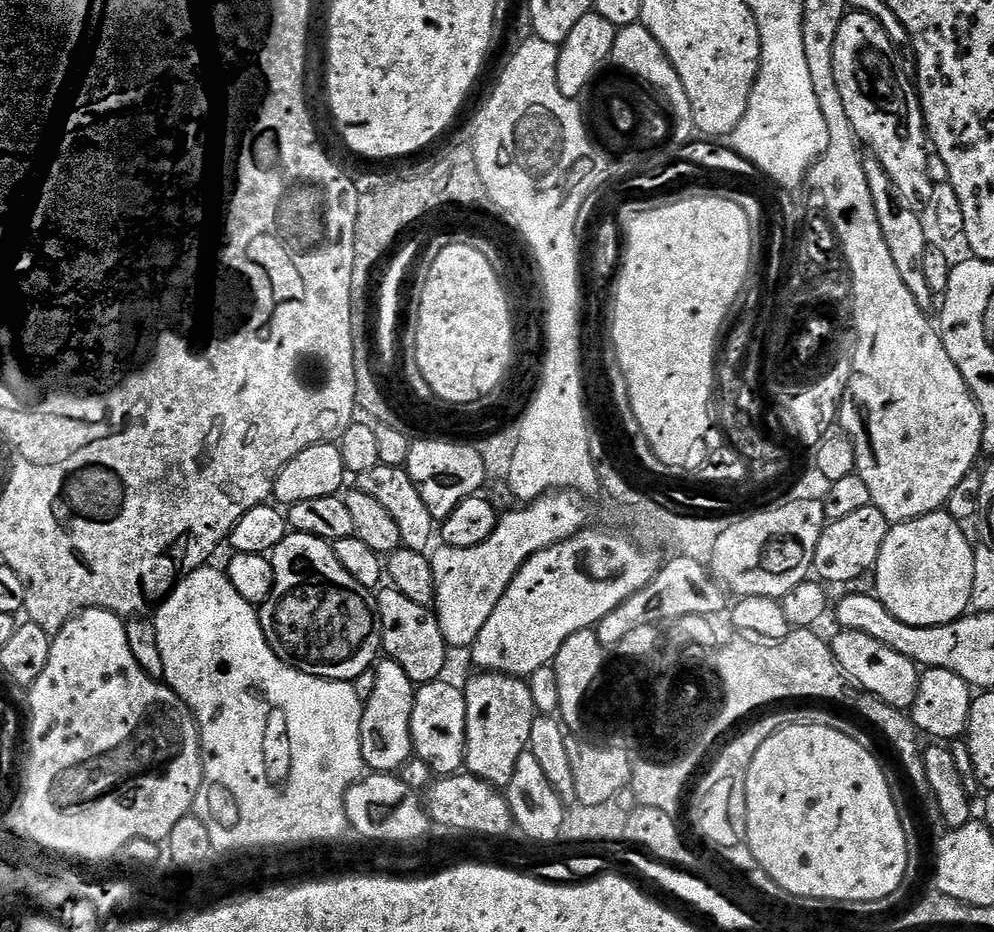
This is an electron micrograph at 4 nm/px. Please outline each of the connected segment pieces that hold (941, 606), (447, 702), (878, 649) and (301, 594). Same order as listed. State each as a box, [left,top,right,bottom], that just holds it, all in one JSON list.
[[874,511,975,628],[410,678,466,777],[831,631,921,709],[258,531,382,682]]

